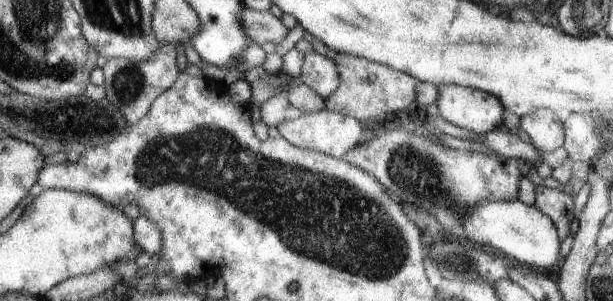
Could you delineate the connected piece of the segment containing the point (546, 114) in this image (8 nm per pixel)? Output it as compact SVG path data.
M533 109L519 117L516 130L521 130L531 140L536 150L551 152L563 144L563 127L549 109Z

